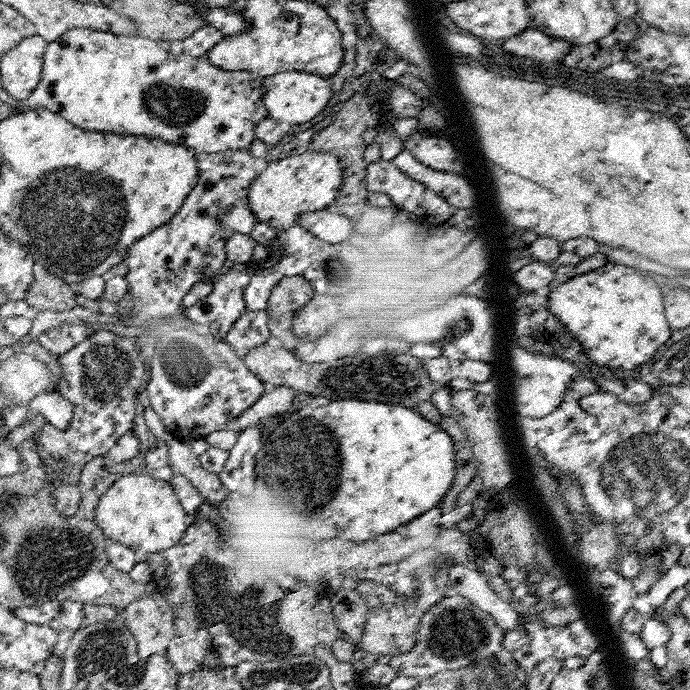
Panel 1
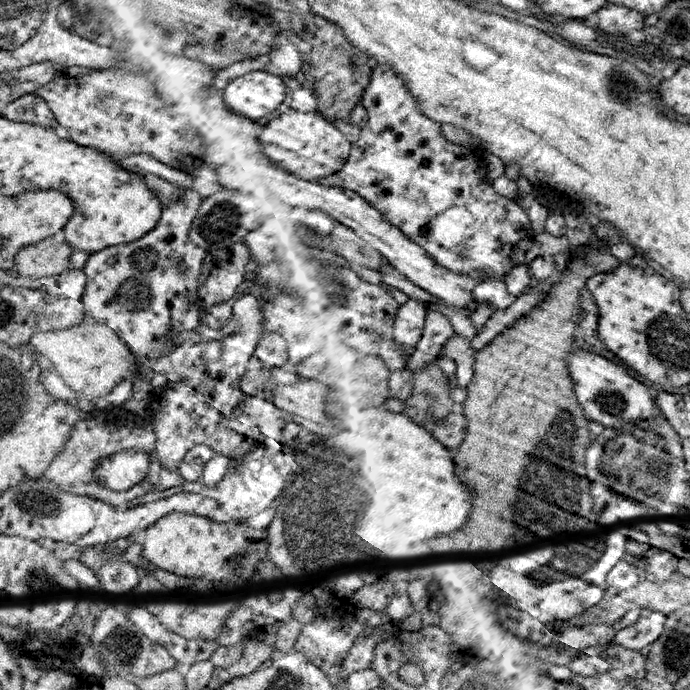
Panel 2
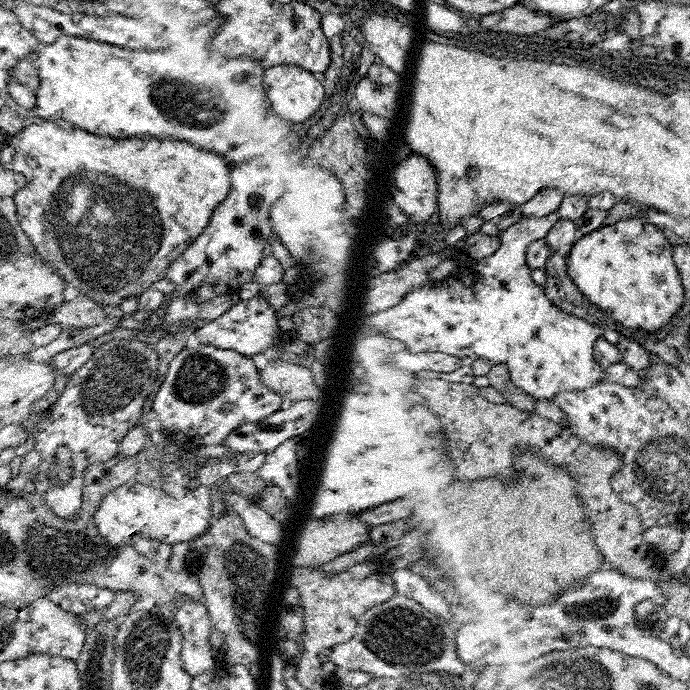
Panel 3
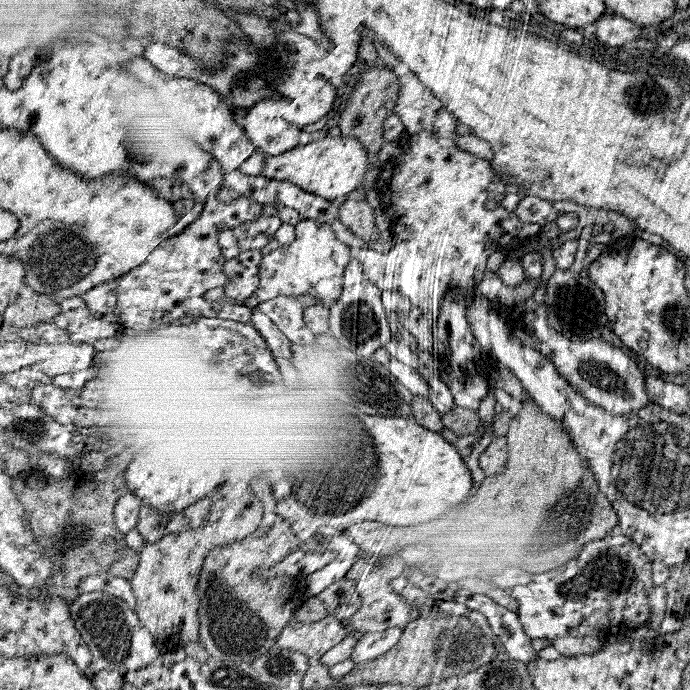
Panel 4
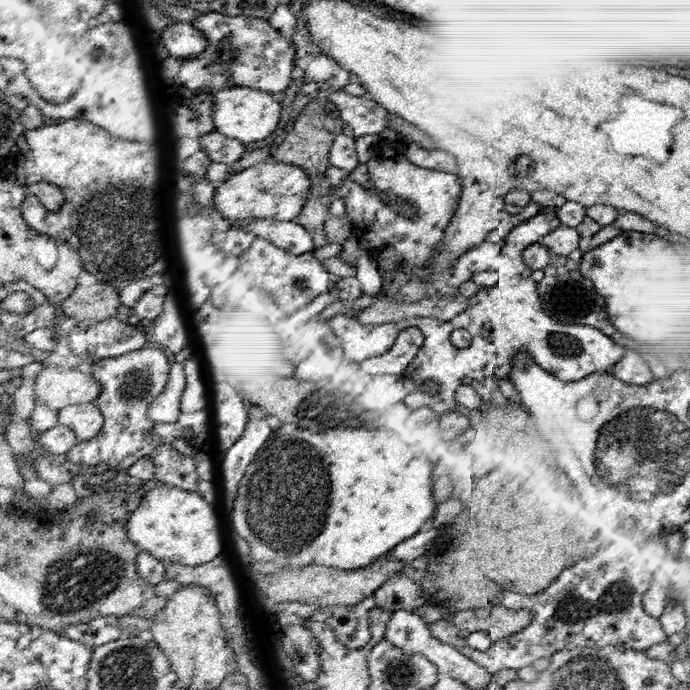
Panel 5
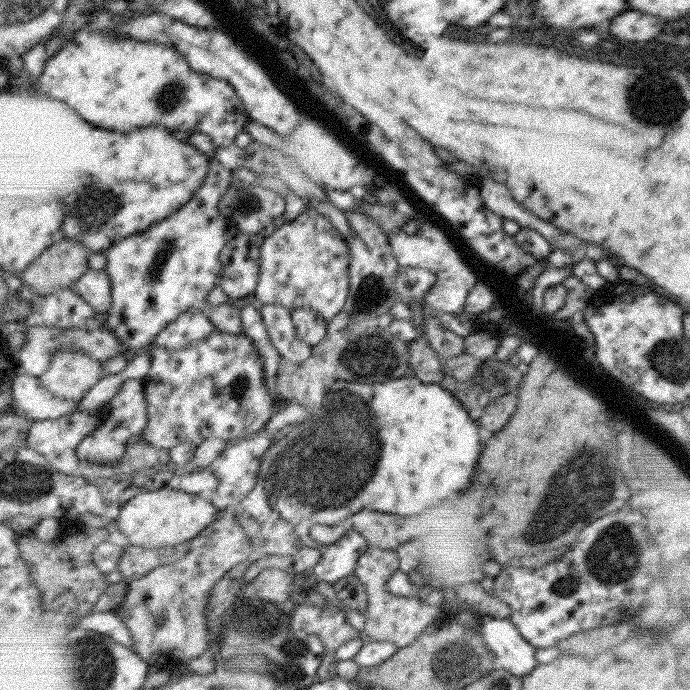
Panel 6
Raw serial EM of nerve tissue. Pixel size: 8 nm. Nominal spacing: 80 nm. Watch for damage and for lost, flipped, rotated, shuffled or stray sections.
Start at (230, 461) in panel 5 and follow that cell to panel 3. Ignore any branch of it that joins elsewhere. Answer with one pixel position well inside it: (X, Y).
(280, 470)

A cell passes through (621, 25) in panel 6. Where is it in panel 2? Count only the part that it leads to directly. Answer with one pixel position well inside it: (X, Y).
(614, 19)

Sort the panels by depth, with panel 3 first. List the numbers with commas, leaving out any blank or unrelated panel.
3, 1, 5, 4, 6, 2

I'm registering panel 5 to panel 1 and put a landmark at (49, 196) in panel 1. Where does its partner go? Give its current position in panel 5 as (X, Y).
(95, 207)

